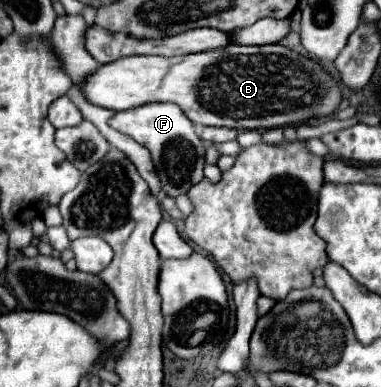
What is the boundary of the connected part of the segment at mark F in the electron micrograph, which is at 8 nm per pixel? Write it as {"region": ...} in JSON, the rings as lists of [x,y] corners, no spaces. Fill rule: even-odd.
{"region":[[[143,104],[131,110],[123,110],[117,112],[109,124],[131,136],[135,142],[143,144],[145,148],[149,148],[151,158],[153,158],[153,166],[155,166],[155,174],[161,180],[161,192],[165,196],[179,196],[179,194],[187,194],[187,190],[203,180],[203,166],[205,166],[205,152],[207,146],[205,142],[197,136],[195,124],[183,114],[183,110],[179,110],[179,106],[175,104]]]}

